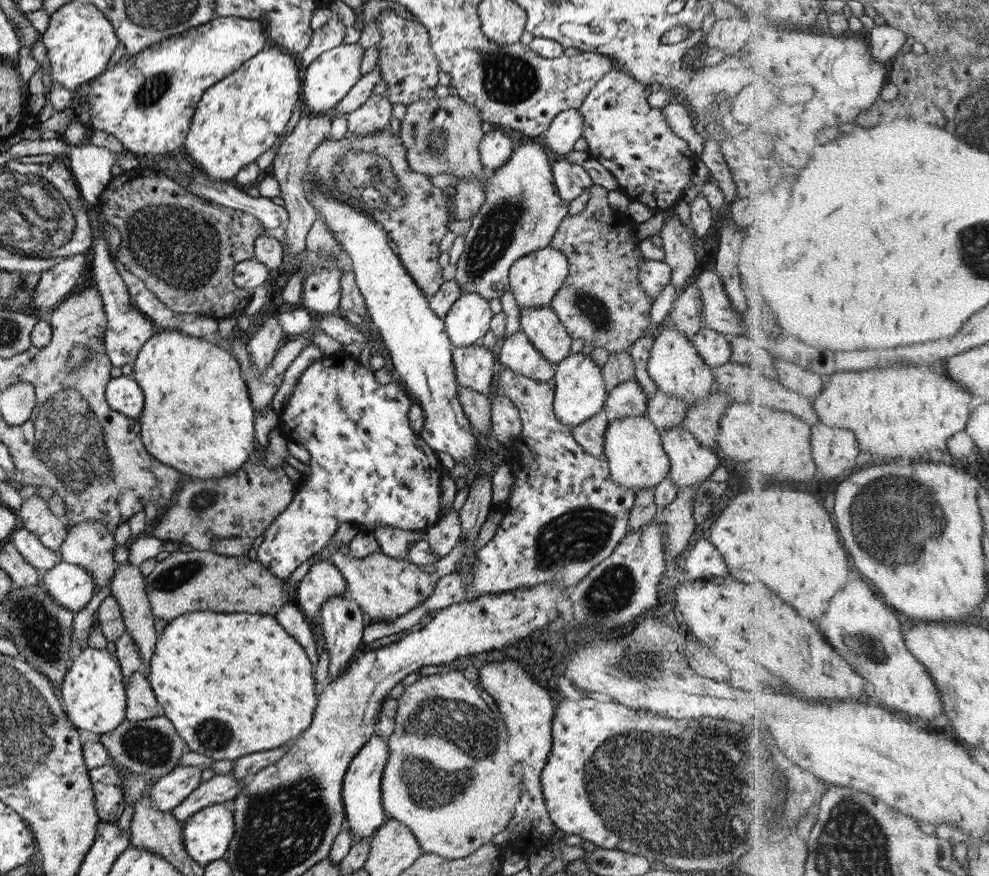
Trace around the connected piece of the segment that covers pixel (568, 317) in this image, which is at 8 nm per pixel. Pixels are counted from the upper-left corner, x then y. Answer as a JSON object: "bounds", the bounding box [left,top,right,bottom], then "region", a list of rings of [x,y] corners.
{"bounds":[548,184,652,354],"region":[[[592,184],[587,190],[590,197],[585,208],[579,214],[566,215],[561,219],[549,244],[567,257],[568,273],[548,307],[557,315],[571,340],[583,339],[585,350],[604,348],[608,354],[617,354],[627,351],[635,340],[647,333],[645,328],[649,326],[649,308],[652,300],[645,294],[638,281],[641,253],[638,249],[639,242],[634,239],[635,224],[631,224],[631,228],[621,224],[620,213],[609,207],[607,190],[602,186]]]}

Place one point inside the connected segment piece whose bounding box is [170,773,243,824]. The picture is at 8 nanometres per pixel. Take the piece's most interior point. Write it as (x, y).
(217, 789)

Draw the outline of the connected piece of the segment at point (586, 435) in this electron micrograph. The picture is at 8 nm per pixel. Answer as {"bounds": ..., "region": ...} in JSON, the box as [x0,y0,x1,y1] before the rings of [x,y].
{"bounds":[571,411,608,457],"region":[[[599,411],[591,418],[572,427],[571,434],[586,453],[594,457],[601,457],[604,451],[604,432],[608,423],[606,416]]]}

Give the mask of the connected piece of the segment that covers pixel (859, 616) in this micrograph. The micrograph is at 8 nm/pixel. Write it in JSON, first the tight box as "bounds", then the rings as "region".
{"bounds":[819,578,944,720],"region":[[[859,578],[851,580],[847,588],[831,598],[829,610],[819,626],[831,644],[835,644],[835,650],[872,684],[874,702],[911,716],[935,720],[944,714],[939,685],[931,677],[928,667],[907,646],[904,637],[906,622],[907,618],[897,617],[883,600],[879,600],[871,586]]]}

